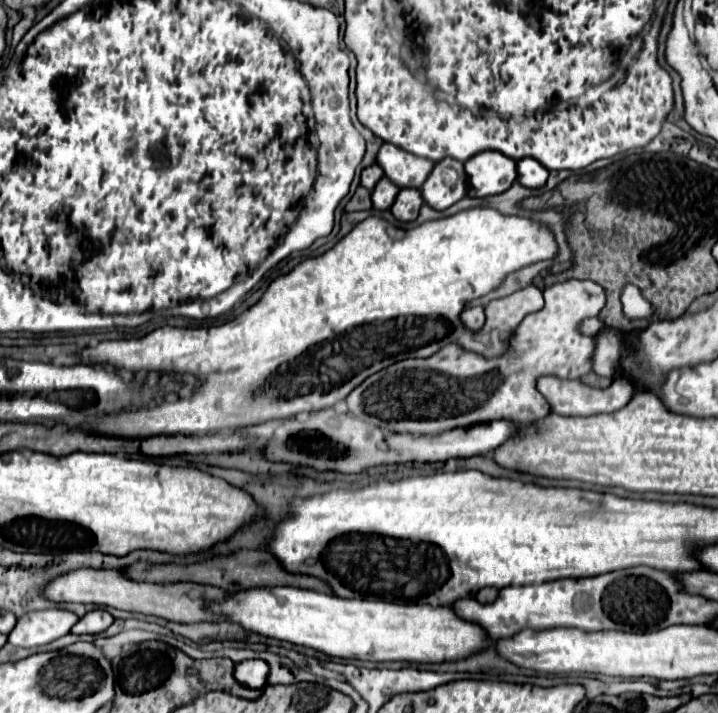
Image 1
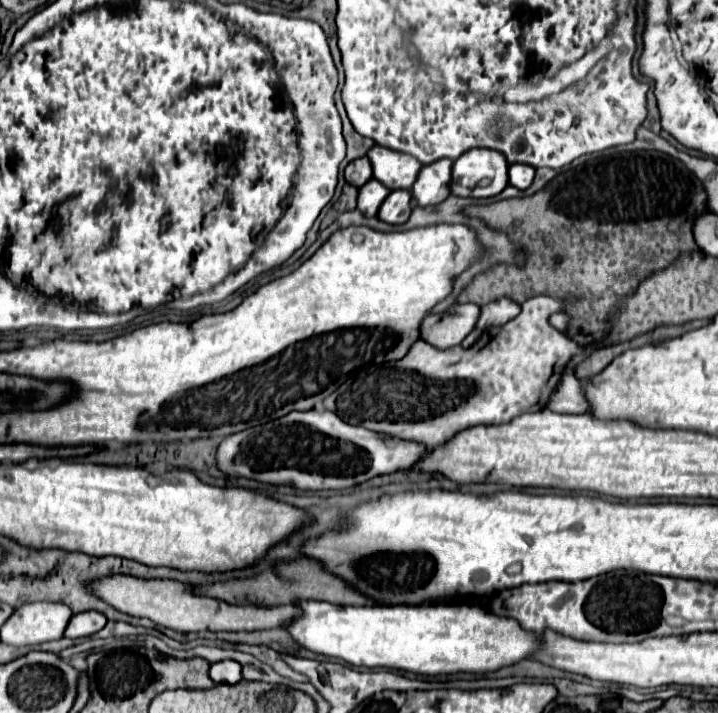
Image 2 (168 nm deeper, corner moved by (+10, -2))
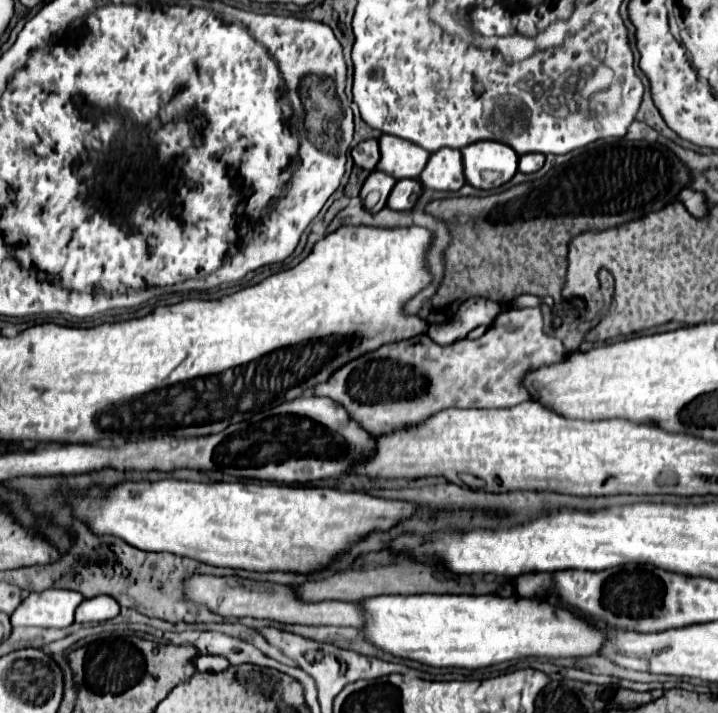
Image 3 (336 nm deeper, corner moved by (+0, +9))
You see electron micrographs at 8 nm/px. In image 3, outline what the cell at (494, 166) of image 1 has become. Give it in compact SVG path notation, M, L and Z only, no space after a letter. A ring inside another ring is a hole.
M478 141L478 143L472 143L468 147L462 149L462 163L464 163L464 175L466 175L466 181L472 185L472 187L478 187L478 189L494 189L494 187L500 187L504 183L508 183L514 173L518 171L518 155L512 147L504 145L504 143L498 143L498 141ZM484 171L494 171L498 173L498 179L494 181L486 181L482 177Z

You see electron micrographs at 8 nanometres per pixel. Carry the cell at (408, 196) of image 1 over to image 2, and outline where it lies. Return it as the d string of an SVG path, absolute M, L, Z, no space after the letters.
M392 190L378 210L378 218L388 224L404 224L412 212L410 190Z

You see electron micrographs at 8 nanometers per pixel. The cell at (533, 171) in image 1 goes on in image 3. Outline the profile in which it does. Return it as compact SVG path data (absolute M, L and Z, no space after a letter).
M528 153L528 155L522 155L522 157L520 157L518 171L520 171L520 173L534 173L534 171L538 171L542 165L544 165L544 155L542 155L542 153Z

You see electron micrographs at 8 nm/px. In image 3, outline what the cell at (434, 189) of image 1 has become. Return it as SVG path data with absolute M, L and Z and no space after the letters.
M440 149L432 153L420 175L420 181L424 187L436 191L458 191L466 183L460 151Z

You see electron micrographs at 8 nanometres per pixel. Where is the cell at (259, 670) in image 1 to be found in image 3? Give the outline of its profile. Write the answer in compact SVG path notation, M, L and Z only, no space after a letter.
M196 655L196 661L192 661L192 665L198 671L208 671L208 673L216 673L226 669L230 663L224 657L214 657L214 655Z

